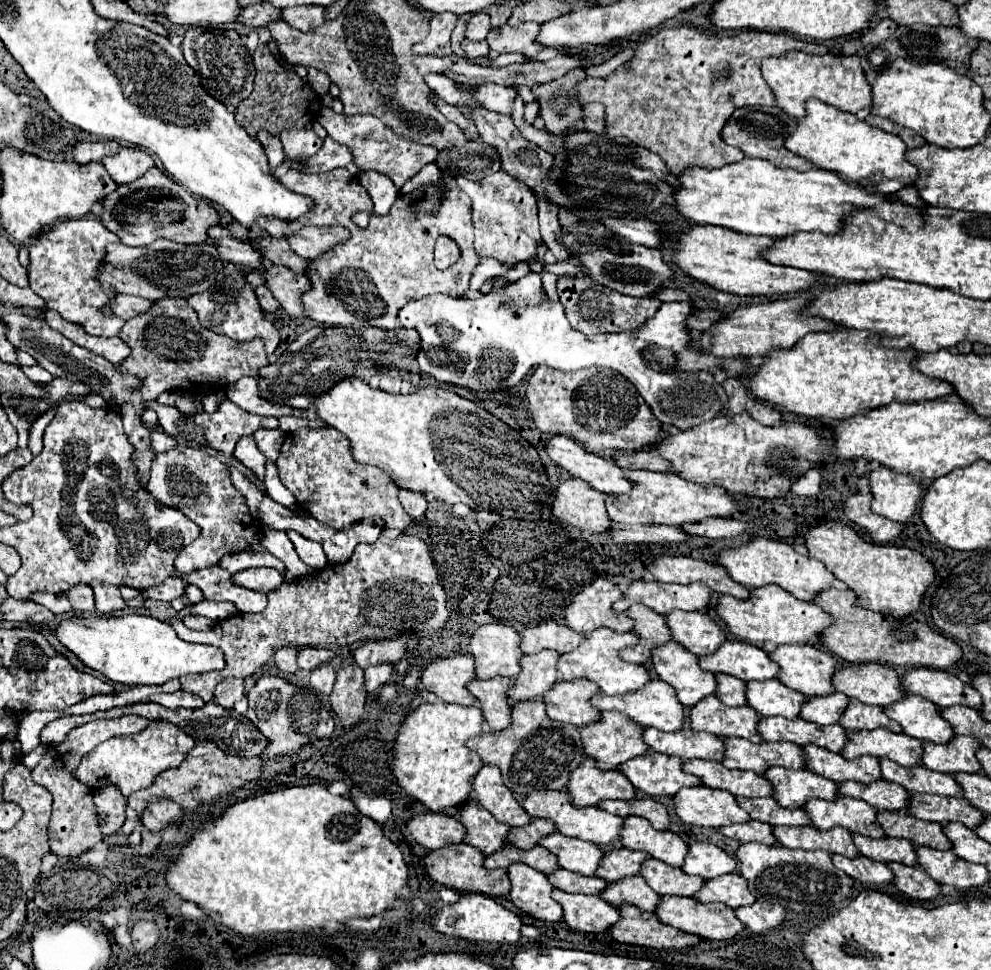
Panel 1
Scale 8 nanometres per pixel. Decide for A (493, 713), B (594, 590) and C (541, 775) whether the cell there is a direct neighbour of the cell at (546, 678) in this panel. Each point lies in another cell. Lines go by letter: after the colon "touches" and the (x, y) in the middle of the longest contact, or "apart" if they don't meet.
A: touches (507, 690)
B: apart
C: touches (526, 699)

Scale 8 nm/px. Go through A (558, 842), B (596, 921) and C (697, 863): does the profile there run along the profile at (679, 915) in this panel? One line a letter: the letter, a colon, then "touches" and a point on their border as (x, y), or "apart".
A: apart
B: apart
C: apart

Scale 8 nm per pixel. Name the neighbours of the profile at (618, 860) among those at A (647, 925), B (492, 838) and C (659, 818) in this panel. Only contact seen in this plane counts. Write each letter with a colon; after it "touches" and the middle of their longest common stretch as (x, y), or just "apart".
A: apart
B: apart
C: apart

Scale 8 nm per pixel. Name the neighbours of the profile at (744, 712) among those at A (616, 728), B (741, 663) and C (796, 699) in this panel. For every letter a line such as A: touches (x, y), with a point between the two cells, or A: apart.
A: apart
B: apart
C: touches (753, 709)

